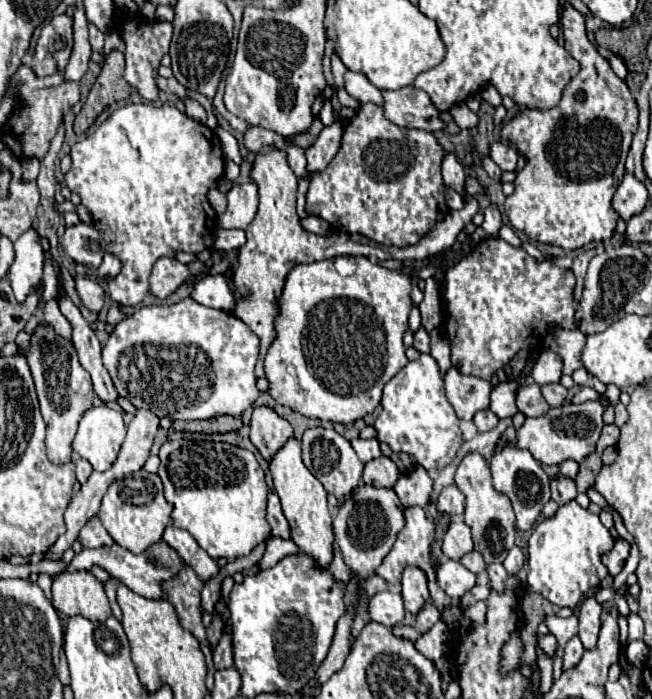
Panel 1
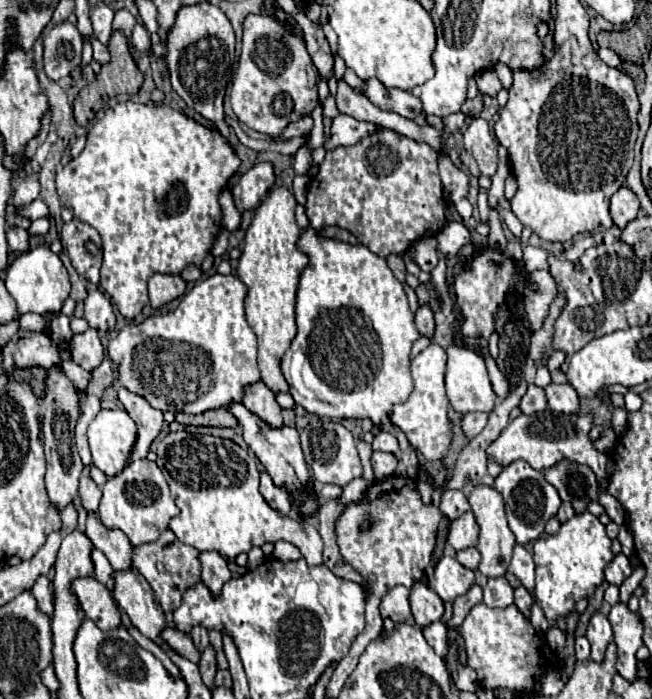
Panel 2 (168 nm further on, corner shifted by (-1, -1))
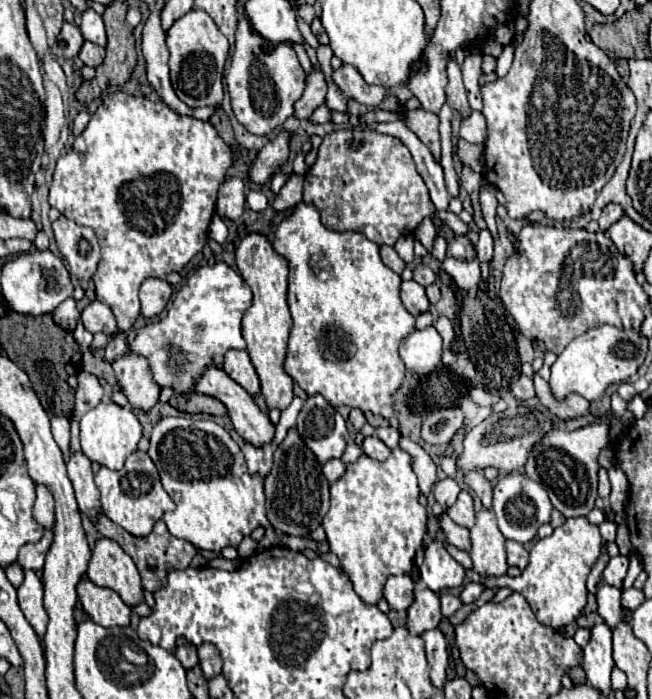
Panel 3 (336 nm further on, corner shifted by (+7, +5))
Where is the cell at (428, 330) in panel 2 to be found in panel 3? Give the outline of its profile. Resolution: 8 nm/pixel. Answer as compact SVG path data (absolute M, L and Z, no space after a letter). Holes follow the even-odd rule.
M408 280L408 282L402 282L402 304L404 308L412 314L412 316L420 316L422 312L426 312L430 308L430 302L426 298L426 292L424 292L424 286L420 286L418 282L414 280Z

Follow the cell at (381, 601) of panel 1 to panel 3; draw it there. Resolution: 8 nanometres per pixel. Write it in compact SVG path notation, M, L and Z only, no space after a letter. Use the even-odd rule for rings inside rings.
M408 574L390 576L384 584L384 598L386 598L388 606L396 612L404 612L414 600L412 588L414 588L414 584L412 584L412 578Z

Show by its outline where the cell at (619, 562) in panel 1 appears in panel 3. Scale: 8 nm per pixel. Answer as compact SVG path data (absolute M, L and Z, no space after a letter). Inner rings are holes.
M618 554L618 556L610 558L610 562L606 564L606 568L602 572L602 578L604 578L606 584L610 584L614 588L620 588L622 580L626 576L626 570L628 570L628 558Z

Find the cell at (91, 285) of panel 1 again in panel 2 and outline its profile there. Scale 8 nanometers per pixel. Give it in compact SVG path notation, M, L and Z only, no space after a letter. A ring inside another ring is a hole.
M100 290L88 292L88 298L84 300L84 318L90 324L90 328L96 328L104 334L114 330L114 326L116 326L114 308Z

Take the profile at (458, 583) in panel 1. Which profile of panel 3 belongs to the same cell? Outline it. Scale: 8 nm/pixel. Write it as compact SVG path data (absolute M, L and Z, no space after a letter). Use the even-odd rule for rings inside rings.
M434 540L426 548L426 558L420 568L422 582L434 590L440 592L444 588L456 588L464 582L464 568L458 564L442 546L440 540Z

